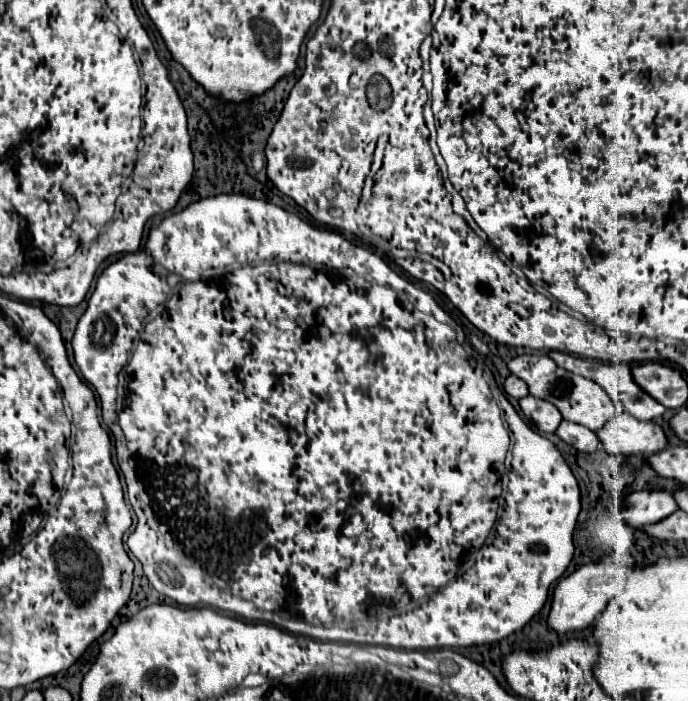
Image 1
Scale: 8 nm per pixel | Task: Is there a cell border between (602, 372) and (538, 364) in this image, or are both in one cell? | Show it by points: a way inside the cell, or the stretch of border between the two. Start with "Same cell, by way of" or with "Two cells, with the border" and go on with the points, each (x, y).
Two cells, with the border (555, 363), (559, 367), (575, 373), (575, 375), (581, 375), (581, 377), (590, 379), (597, 383), (597, 385), (600, 385), (614, 403)

